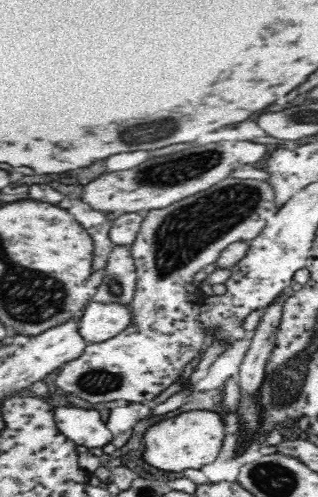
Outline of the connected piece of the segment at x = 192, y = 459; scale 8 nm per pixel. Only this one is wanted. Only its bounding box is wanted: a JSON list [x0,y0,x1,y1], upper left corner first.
[142,410,226,473]

